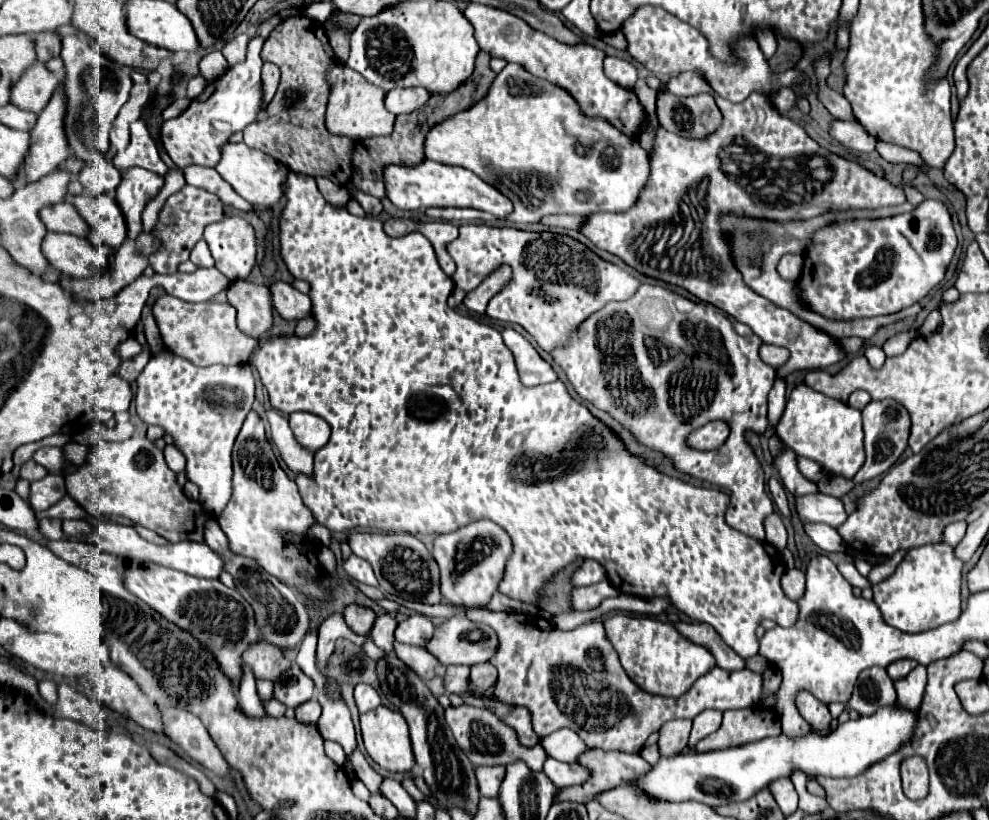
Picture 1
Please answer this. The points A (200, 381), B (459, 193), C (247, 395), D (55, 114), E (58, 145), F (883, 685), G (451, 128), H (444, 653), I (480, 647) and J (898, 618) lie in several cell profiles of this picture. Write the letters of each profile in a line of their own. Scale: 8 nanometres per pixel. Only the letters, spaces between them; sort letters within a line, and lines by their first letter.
A C
B
D E
F
G
H I
J

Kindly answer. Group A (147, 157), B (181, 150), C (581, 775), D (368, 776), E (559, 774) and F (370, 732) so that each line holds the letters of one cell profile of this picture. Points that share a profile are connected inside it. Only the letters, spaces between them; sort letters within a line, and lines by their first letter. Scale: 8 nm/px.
A
B
C E
D
F

